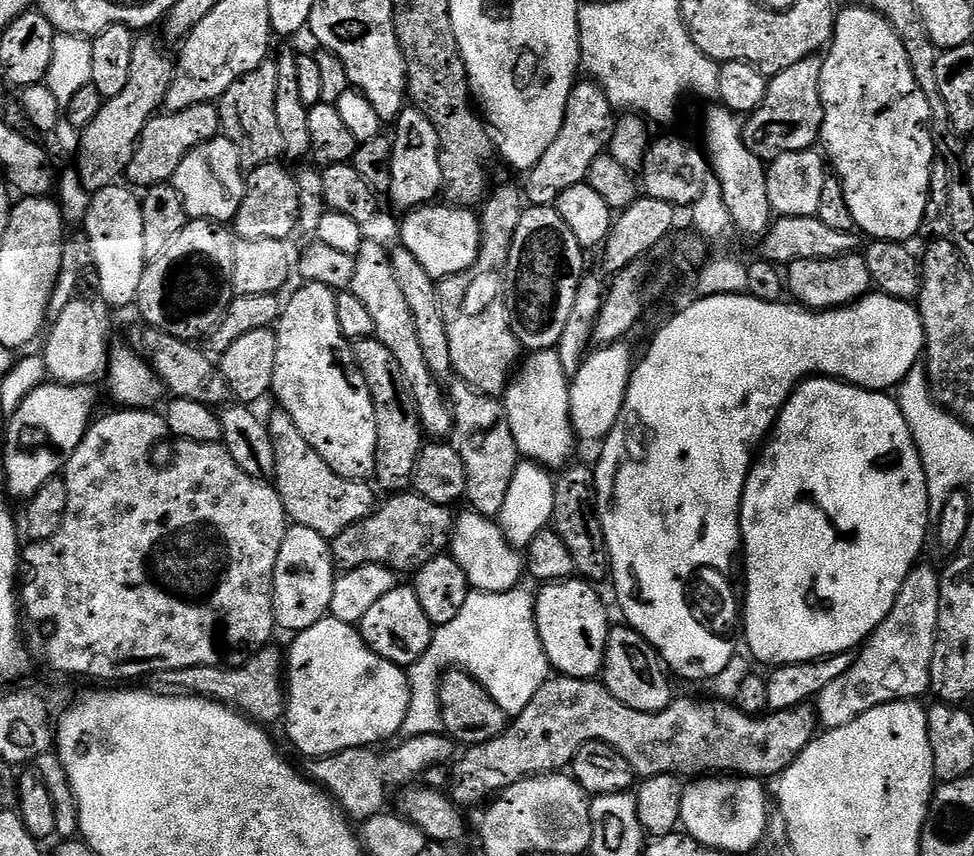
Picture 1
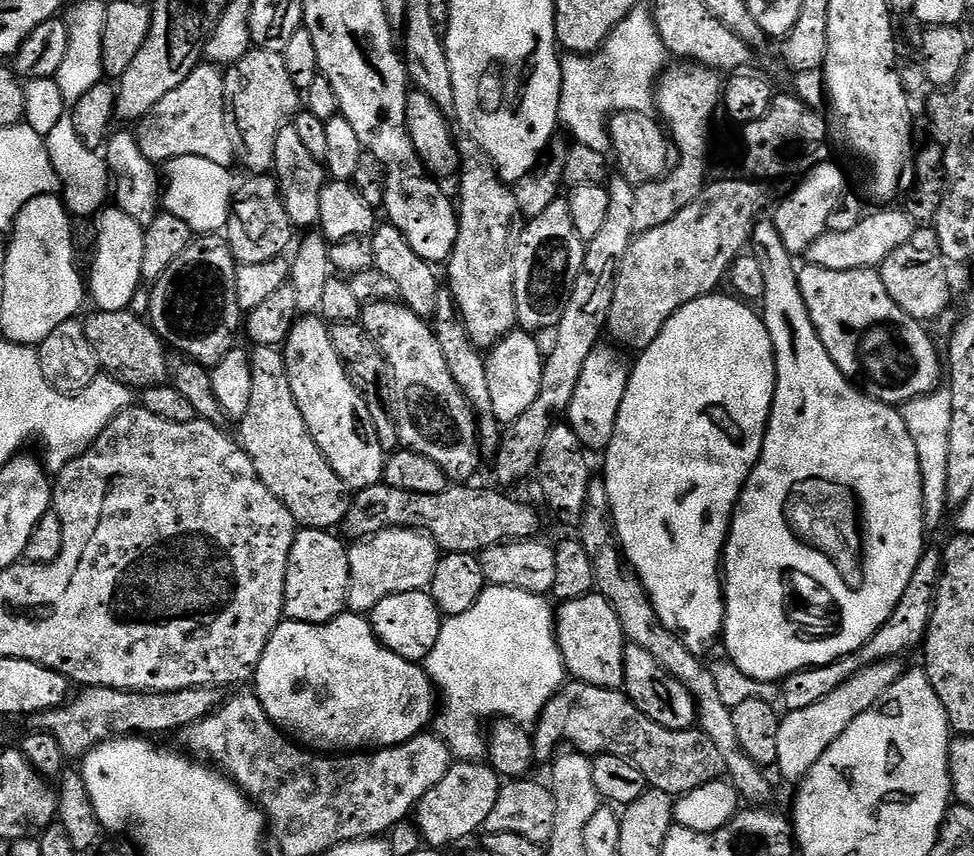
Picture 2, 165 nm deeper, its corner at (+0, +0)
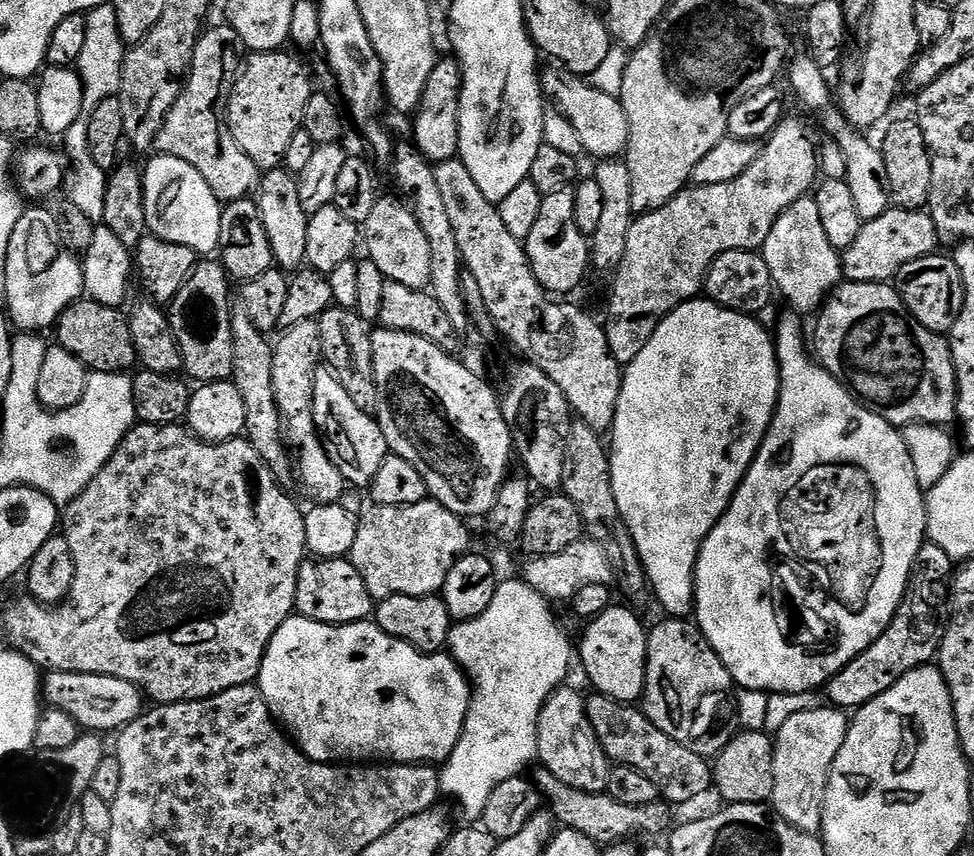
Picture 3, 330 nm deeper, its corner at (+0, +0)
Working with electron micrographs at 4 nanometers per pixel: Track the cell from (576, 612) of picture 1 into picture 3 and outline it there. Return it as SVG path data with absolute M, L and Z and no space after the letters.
M613 606L607 608L598 618L587 621L584 637L578 640L578 660L584 663L584 672L588 680L593 684L595 691L602 696L608 696L617 700L620 704L635 705L644 695L644 683L646 682L646 666L648 665L648 632L646 624L639 620L628 608Z

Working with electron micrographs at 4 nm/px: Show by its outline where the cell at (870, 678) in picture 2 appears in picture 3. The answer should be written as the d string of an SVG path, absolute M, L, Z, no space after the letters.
M831 706L806 710L804 713L794 714L786 720L786 724L774 733L774 790L772 791L771 807L790 826L803 832L813 834L820 832L824 799L828 789L828 779L834 766L834 758L838 758L838 750L846 742L846 734L850 716L847 711Z

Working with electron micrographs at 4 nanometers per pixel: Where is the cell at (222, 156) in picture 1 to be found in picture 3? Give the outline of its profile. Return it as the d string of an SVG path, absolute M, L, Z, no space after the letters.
M153 155L148 165L142 168L145 222L151 235L166 242L178 242L178 246L190 246L201 257L208 258L219 249L222 234L221 200L214 190L206 186L206 178L182 162L182 158Z

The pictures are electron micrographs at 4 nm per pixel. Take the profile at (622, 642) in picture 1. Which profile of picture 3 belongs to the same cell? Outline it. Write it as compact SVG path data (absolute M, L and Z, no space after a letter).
M664 618L661 624L651 625L648 632L648 665L646 666L646 682L642 697L642 711L654 722L662 734L670 734L674 742L682 742L694 754L705 758L715 758L720 751L736 736L738 685L728 673L728 668L718 658L718 654L710 646L710 642L699 627L688 618Z

